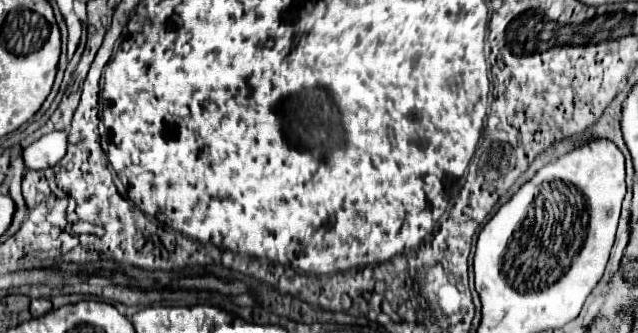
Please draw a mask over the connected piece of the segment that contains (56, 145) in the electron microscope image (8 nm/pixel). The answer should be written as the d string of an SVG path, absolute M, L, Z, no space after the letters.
M50 132L24 150L28 170L46 170L60 162L66 154L66 132Z

